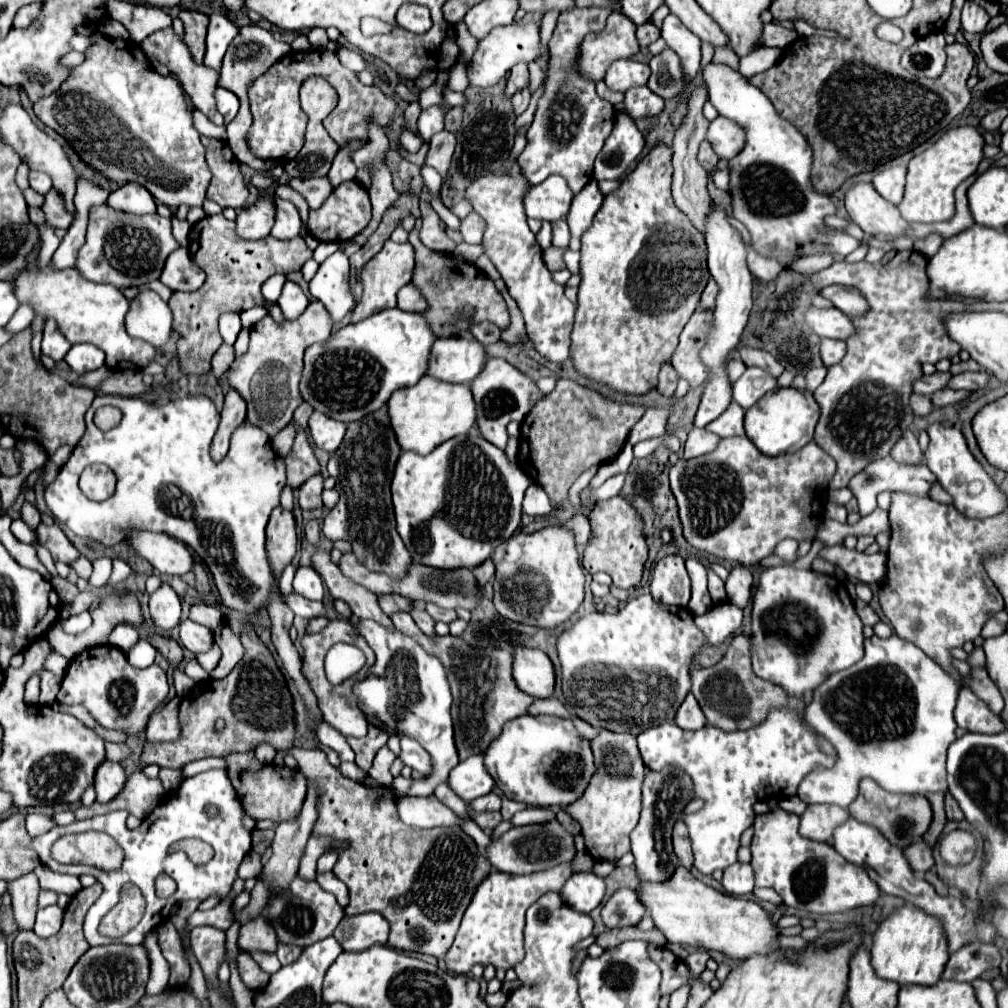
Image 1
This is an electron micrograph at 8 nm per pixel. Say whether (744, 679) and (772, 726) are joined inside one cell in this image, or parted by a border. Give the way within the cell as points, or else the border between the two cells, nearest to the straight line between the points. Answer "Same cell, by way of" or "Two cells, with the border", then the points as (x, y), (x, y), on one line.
Two cells, with the border (707, 727), (714, 727), (724, 732), (746, 731), (762, 724), (769, 716), (771, 709), (791, 708), (796, 711)

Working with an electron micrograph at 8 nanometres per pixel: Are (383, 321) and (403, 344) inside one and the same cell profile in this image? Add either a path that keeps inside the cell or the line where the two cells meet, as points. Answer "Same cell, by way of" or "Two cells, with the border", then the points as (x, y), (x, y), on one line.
Same cell, by way of (389, 337)

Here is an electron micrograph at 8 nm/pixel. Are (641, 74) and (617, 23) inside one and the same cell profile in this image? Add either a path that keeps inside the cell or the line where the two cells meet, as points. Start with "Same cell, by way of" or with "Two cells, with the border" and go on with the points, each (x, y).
Two cells, with the border (603, 81), (603, 79), (605, 78), (605, 73), (608, 71), (609, 65), (612, 65), (613, 61), (632, 57)

